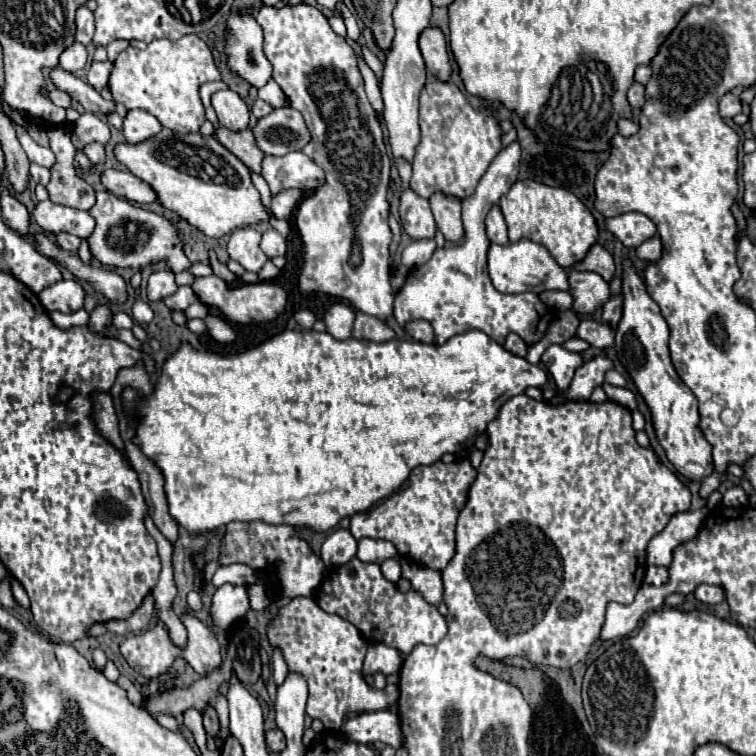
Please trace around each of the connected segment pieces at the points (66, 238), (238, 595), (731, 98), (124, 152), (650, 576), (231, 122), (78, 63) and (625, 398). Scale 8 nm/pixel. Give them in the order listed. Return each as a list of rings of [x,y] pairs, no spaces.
[[[57,235],[57,243],[59,243],[61,249],[65,249],[69,253],[77,253],[79,245],[81,245],[81,239],[75,237],[75,235]]]
[[[223,585],[215,591],[211,601],[211,619],[215,627],[227,629],[249,611],[249,597],[245,585]]]
[[[725,93],[723,99],[719,101],[719,115],[723,119],[731,119],[737,113],[741,113],[741,101],[739,101],[739,97],[735,97],[733,93]]]
[[[161,129],[161,133],[137,145],[117,143],[113,153],[135,177],[153,187],[165,209],[177,213],[207,237],[223,237],[235,227],[269,219],[251,183],[249,169],[213,135]]]
[[[649,565],[647,573],[645,573],[645,583],[647,585],[655,585],[661,587],[669,581],[669,569],[667,567],[659,567],[659,565]]]
[[[223,89],[213,93],[211,97],[211,105],[219,117],[219,123],[227,129],[233,131],[241,131],[247,129],[249,125],[249,111],[247,105],[243,103],[243,99],[231,91],[231,89]]]
[[[75,41],[71,47],[67,47],[67,49],[61,53],[61,57],[59,57],[59,67],[63,67],[65,71],[75,73],[75,71],[79,71],[79,69],[85,67],[85,61],[87,61],[87,51],[85,51],[85,47],[83,47],[81,43]]]
[[[603,383],[603,391],[607,393],[609,399],[613,399],[613,401],[625,405],[625,407],[629,407],[631,411],[637,409],[637,397],[635,397],[635,393],[629,391],[627,387],[613,387],[613,385],[609,385],[609,383]]]

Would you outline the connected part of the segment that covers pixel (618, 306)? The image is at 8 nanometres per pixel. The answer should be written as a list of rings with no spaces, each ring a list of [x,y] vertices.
[[[611,297],[611,299],[603,305],[601,321],[615,329],[617,323],[619,323],[619,319],[621,319],[621,311],[623,311],[623,301],[621,301],[621,297]]]

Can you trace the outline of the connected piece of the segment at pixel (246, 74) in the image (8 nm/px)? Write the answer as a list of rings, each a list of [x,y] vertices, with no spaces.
[[[233,13],[227,19],[227,35],[223,53],[227,57],[227,67],[233,75],[245,79],[251,87],[263,87],[271,79],[271,63],[263,53],[263,31],[253,15],[247,13]]]

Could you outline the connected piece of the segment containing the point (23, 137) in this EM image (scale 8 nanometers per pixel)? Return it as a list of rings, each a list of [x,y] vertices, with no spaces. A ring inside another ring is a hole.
[[[15,125],[17,127],[17,135],[19,135],[19,143],[23,145],[27,157],[31,163],[37,163],[37,165],[43,165],[43,167],[51,167],[55,163],[55,155],[49,147],[41,147],[37,145],[29,135],[27,131],[21,127],[21,125]]]

